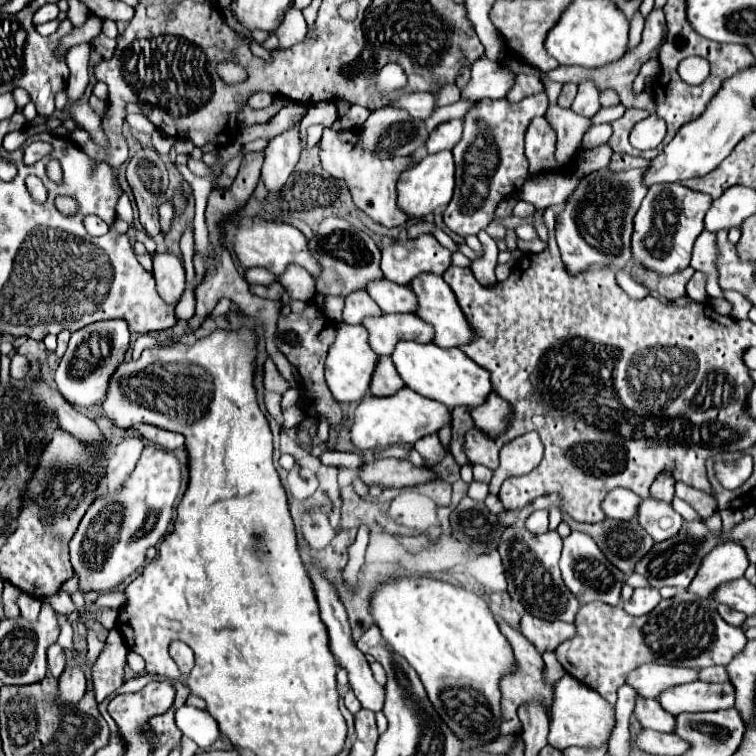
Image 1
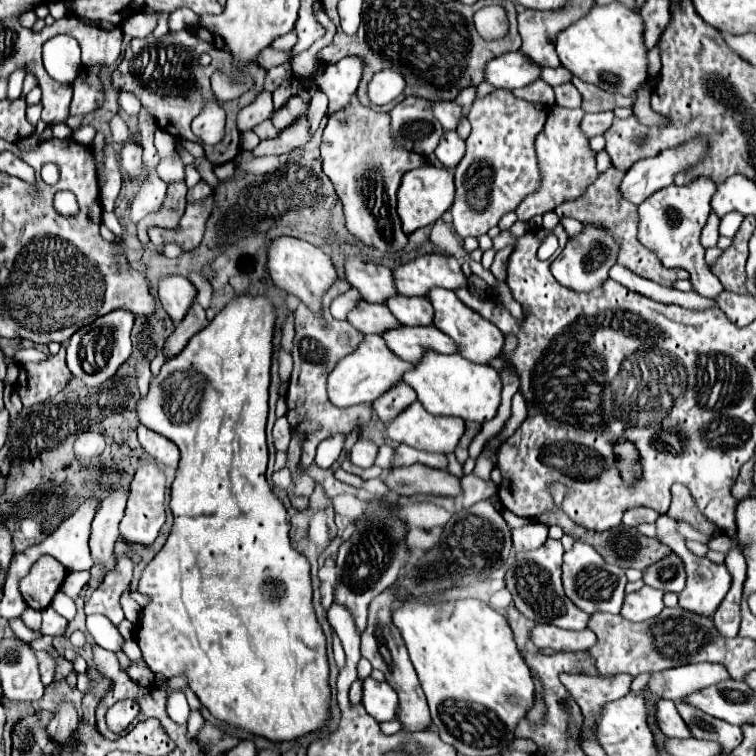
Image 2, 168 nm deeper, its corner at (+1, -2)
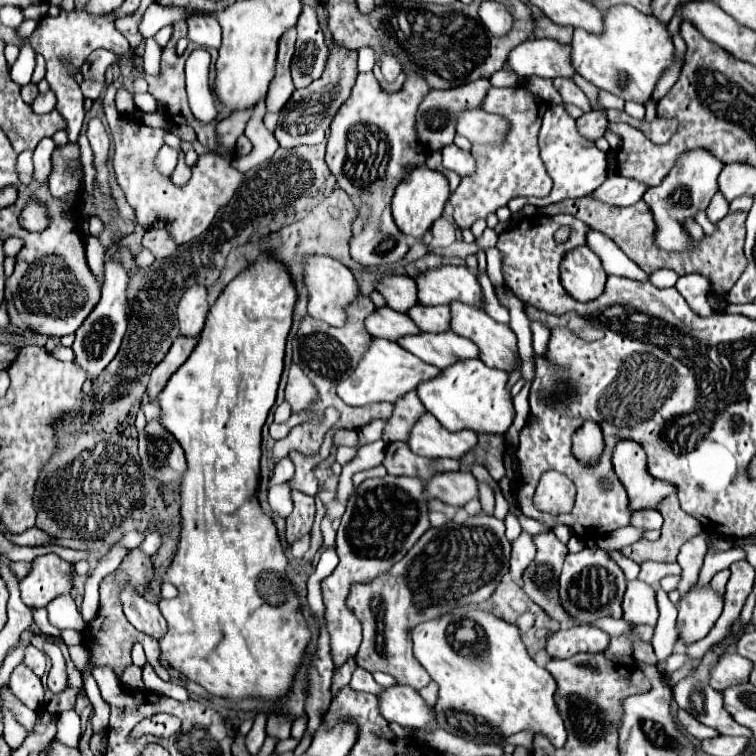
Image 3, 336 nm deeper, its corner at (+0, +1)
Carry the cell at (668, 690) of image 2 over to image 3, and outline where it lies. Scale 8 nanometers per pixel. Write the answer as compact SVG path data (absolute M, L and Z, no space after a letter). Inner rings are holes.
M727 652L719 658L719 662L713 666L711 670L711 678L709 684L717 690L725 690L731 688L735 684L743 684L749 682L749 674L751 674L751 660L739 656L737 652Z

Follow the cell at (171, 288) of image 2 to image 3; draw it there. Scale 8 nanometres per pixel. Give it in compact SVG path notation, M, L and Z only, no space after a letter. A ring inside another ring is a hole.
M193 286L189 288L179 306L177 306L177 320L179 320L179 330L181 336L191 336L195 338L203 324L205 324L205 316L209 312L209 304L207 304L207 290L203 286Z

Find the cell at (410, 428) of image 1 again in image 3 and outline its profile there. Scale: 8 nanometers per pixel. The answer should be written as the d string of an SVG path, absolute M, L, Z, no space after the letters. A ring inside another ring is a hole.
M429 412L423 414L417 424L411 430L409 436L409 448L417 456L427 456L427 458L455 458L459 460L461 456L467 454L467 450L473 450L477 444L477 434L471 430L463 432L447 432L435 416Z

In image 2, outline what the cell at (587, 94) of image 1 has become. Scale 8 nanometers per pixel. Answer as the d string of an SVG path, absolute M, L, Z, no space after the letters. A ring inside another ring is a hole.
M554 105L548 113L544 129L536 137L536 157L538 157L538 169L544 173L542 185L538 191L526 195L522 203L516 207L516 215L520 221L528 221L534 215L544 215L548 211L554 211L556 205L568 199L580 197L590 183L598 177L596 171L596 153L590 149L588 139L580 131L580 121L584 117L584 109L562 109Z

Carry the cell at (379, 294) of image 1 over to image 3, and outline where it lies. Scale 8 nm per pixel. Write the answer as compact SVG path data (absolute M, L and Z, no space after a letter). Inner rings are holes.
M417 304L409 310L409 318L423 332L447 332L451 330L451 310L447 306L423 306Z

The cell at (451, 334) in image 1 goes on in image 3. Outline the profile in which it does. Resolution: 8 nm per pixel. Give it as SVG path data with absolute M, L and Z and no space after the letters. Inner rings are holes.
M453 302L451 304L451 330L457 332L463 338L473 340L479 350L481 350L481 360L489 366L489 368L497 368L503 372L513 372L519 366L519 354L517 354L517 336L513 334L513 330L507 324L495 322L487 312L479 310L479 308L471 308L467 304L459 304Z

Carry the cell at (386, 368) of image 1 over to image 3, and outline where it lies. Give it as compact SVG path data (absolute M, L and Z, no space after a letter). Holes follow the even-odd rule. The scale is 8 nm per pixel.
M409 392L401 400L395 402L393 416L387 420L385 432L383 432L383 442L395 442L395 440L407 440L415 420L425 414L425 408L417 396L417 392Z

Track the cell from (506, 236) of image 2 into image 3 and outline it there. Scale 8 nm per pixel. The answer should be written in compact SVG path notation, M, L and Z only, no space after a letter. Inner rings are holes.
M487 228L479 238L475 238L475 244L477 244L481 250L493 248L493 246L497 244L497 234L495 234L491 228Z

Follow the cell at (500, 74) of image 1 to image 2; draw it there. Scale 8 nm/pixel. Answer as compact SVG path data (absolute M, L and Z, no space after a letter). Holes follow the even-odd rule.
M522 51L504 53L490 63L486 63L484 81L494 85L496 89L520 89L530 85L540 77L540 69L534 61L530 61Z

